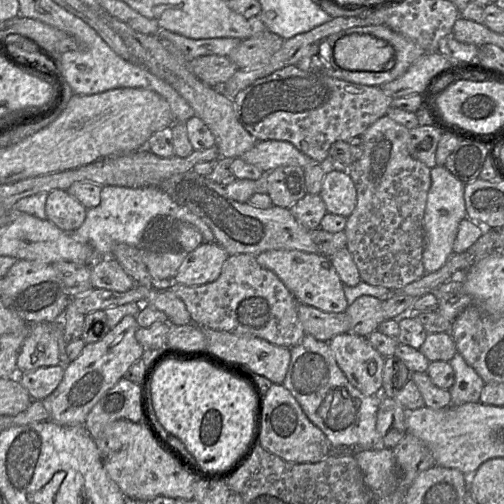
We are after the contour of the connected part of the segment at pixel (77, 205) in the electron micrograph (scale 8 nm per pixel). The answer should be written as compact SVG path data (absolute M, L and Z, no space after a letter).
M55 189L46 200L47 219L62 231L72 233L85 221L87 209L67 190Z

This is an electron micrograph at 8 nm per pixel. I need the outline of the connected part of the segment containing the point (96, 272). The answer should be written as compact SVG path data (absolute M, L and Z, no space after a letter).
M99 257L91 265L91 283L93 288L116 292L126 292L136 285L113 257Z

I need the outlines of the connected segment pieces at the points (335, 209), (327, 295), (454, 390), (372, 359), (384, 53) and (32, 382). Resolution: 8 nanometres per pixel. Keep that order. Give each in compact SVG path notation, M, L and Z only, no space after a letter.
M328 169L320 196L327 213L348 218L357 205L357 190L348 171Z
M268 250L257 257L258 264L274 272L300 304L307 304L324 312L345 312L349 304L341 282L330 258L320 253L299 250Z
M459 352L450 360L455 373L455 382L450 388L451 405L479 402L484 380L469 366Z
M343 333L334 336L329 342L335 360L352 386L364 395L380 395L382 392L383 357L367 340L367 337Z
M368 34L343 36L333 47L337 66L350 71L383 72L396 64L396 52L387 41Z
M58 364L56 366L40 367L34 371L24 373L19 372L17 368L17 374L15 375L15 377L18 378L21 385L28 391L32 400L42 401L50 394L52 394L62 381L64 377L64 366Z

